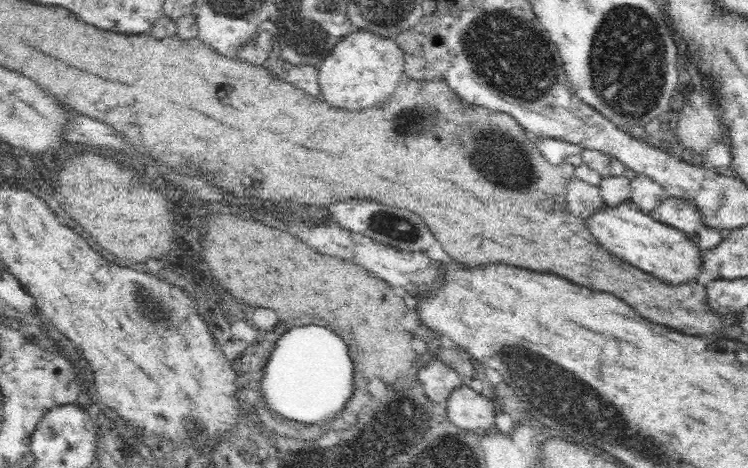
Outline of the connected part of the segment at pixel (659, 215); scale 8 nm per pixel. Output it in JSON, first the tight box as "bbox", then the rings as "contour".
{"bbox":[649,196,701,235],"contour":[[[668,196],[649,215],[690,235],[693,235],[694,230],[701,224],[693,206]]]}

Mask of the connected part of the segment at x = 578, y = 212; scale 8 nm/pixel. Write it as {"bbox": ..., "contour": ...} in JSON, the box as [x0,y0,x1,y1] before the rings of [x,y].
{"bbox":[566,178,606,222],"contour":[[[577,178],[570,182],[566,200],[570,206],[570,212],[586,222],[606,208],[599,187],[582,182]]]}

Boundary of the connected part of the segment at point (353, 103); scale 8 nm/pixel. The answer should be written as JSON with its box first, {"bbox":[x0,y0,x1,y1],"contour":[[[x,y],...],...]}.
{"bbox":[317,31,404,112],"contour":[[[367,31],[352,32],[338,44],[331,57],[317,66],[317,80],[324,102],[344,112],[360,112],[388,100],[404,78],[404,54],[392,38],[382,38]]]}

